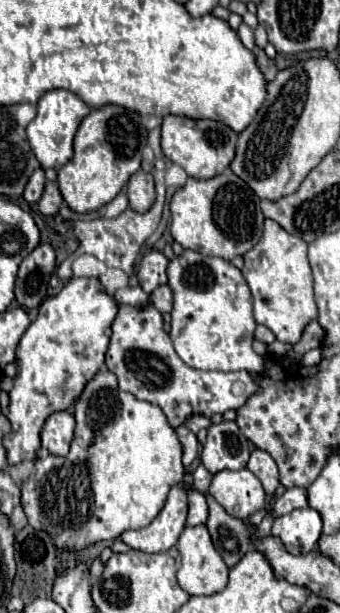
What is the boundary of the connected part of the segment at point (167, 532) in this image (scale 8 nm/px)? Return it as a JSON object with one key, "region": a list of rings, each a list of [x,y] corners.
{"region":[[[173,487],[161,513],[147,527],[125,531],[121,535],[121,541],[127,543],[131,549],[145,553],[167,551],[177,543],[179,533],[185,527],[185,519],[187,519],[187,493],[183,487]]]}

